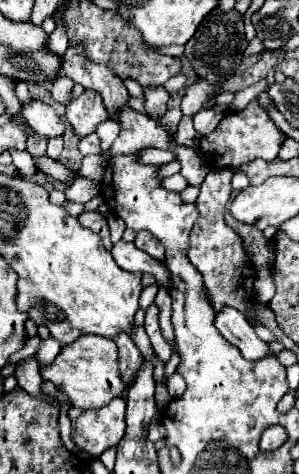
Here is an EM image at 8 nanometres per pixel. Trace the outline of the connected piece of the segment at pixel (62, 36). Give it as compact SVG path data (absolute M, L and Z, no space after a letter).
M58 25L58 27L56 27L56 31L50 35L50 41L46 43L46 47L48 47L48 51L50 51L50 53L64 57L66 49L68 49L68 39L66 39L66 33L64 33L62 25Z

